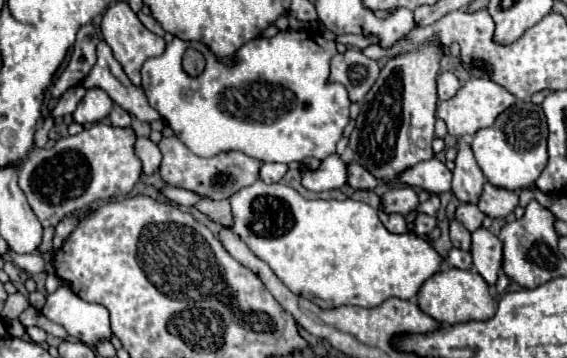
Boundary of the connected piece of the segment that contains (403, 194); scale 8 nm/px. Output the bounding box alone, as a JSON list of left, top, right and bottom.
[382,187,420,215]

